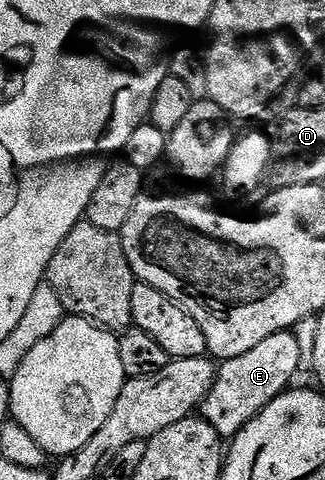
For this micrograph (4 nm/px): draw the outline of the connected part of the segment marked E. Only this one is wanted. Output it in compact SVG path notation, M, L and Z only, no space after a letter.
M286 331L271 335L271 339L263 339L263 343L259 343L259 347L251 347L251 351L247 351L247 355L239 355L230 361L220 362L215 383L200 407L200 416L207 423L211 423L211 427L215 427L215 431L221 438L232 439L237 436L239 431L243 431L243 427L247 427L247 423L251 423L251 419L255 419L263 412L276 397L290 388L294 384L293 377L296 378L298 374L299 343L293 332Z

